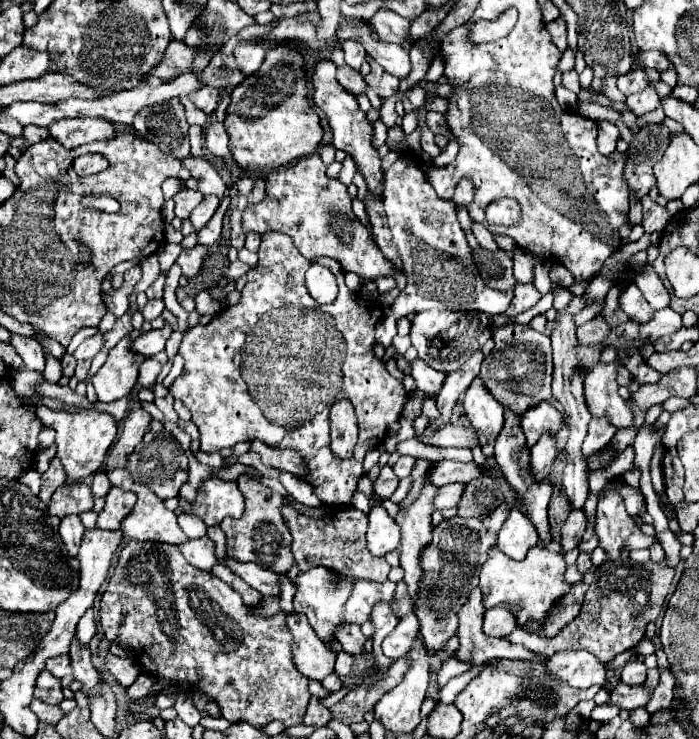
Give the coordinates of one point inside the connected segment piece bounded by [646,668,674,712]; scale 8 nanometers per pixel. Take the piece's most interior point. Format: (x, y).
(661, 696)

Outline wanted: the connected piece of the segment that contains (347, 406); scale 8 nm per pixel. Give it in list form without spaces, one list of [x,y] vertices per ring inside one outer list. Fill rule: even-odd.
[[[340,398],[330,408],[330,430],[332,430],[332,444],[330,450],[338,458],[350,458],[358,440],[358,420],[350,400]]]

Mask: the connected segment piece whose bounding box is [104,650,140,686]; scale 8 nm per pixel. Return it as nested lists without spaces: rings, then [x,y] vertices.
[[[110,650],[106,654],[106,668],[114,674],[114,678],[122,684],[122,686],[130,686],[138,674],[140,674],[140,668],[136,664],[136,660],[132,656],[126,656],[126,658],[120,658],[120,656],[114,656]]]

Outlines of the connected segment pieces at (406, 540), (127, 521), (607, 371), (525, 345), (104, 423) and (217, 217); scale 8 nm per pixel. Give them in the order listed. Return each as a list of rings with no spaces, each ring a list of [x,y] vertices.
[[[428,482],[422,488],[422,494],[408,508],[402,508],[396,516],[396,522],[402,528],[402,544],[400,544],[400,566],[404,568],[404,582],[408,584],[408,592],[416,598],[418,580],[420,580],[420,550],[432,540],[432,512],[434,512],[434,494],[436,488]]]
[[[134,484],[138,496],[132,512],[122,520],[122,534],[130,540],[156,540],[168,544],[182,544],[188,536],[176,522],[176,514],[166,510],[164,502],[142,484]]]
[[[598,364],[592,372],[584,376],[586,404],[592,416],[608,418],[614,428],[628,428],[634,422],[632,412],[618,398],[618,382],[616,382],[616,366],[614,364]]]
[[[510,324],[506,328],[500,328],[494,332],[496,348],[492,354],[484,360],[480,378],[492,390],[492,394],[498,398],[500,404],[510,406],[516,414],[522,414],[524,410],[536,406],[542,400],[548,400],[550,396],[550,384],[552,384],[552,346],[550,338],[546,334],[540,334],[532,330],[530,326],[522,324]]]
[[[40,404],[40,406],[36,406],[36,414],[42,420],[42,424],[56,430],[56,446],[58,446],[56,456],[64,464],[66,474],[72,480],[84,480],[88,474],[102,468],[104,458],[108,454],[108,448],[116,440],[118,424],[116,424],[116,418],[112,414],[102,412],[96,406],[88,406],[88,408],[70,406],[70,408],[72,408],[70,412],[54,412],[48,406]]]
[[[224,198],[222,202],[220,202],[220,206],[218,206],[218,210],[216,210],[216,214],[212,216],[212,220],[198,232],[198,244],[202,244],[202,246],[212,246],[218,238],[220,238],[220,230],[222,230],[222,218],[224,218],[224,214],[226,214],[226,210],[228,210],[228,206],[230,206],[230,200],[232,198]]]

